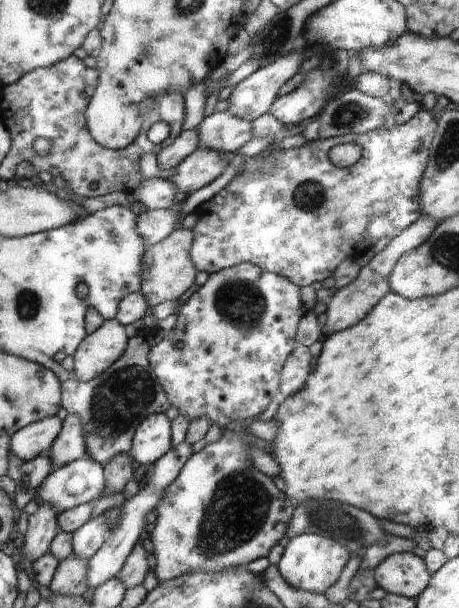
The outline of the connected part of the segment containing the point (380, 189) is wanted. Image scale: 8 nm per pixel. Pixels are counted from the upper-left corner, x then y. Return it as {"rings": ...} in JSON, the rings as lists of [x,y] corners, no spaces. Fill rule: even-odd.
{"rings":[[[421,106],[418,113],[416,113],[407,123],[402,125],[393,125],[391,129],[385,129],[384,125],[375,128],[374,131],[368,131],[362,134],[345,134],[344,136],[331,136],[330,138],[319,138],[306,142],[301,147],[296,148],[279,148],[277,143],[267,145],[267,147],[260,153],[254,156],[246,156],[241,173],[237,175],[224,187],[215,197],[209,199],[204,204],[201,204],[195,211],[197,215],[197,223],[192,227],[192,247],[191,260],[198,271],[206,271],[209,274],[236,266],[241,262],[251,262],[257,264],[257,267],[264,268],[268,272],[285,276],[288,280],[296,284],[297,287],[305,287],[305,285],[320,285],[320,282],[327,277],[331,277],[336,273],[341,262],[345,259],[359,257],[365,251],[371,250],[375,243],[379,242],[383,237],[394,238],[403,231],[407,230],[413,222],[420,218],[418,210],[418,191],[420,187],[420,179],[424,175],[424,171],[430,156],[430,145],[435,133],[437,122],[435,117],[429,113],[429,110]],[[354,143],[359,145],[362,149],[361,159],[355,165],[347,167],[337,167],[329,159],[329,150],[337,144]]]}

